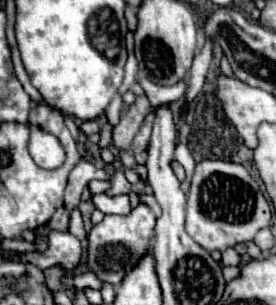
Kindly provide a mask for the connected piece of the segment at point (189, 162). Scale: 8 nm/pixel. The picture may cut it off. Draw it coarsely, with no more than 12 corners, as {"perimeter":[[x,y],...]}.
{"perimeter":[[181,125],[176,160],[186,172],[181,183],[185,193],[190,189],[191,177],[196,165],[187,144],[190,126]]}

